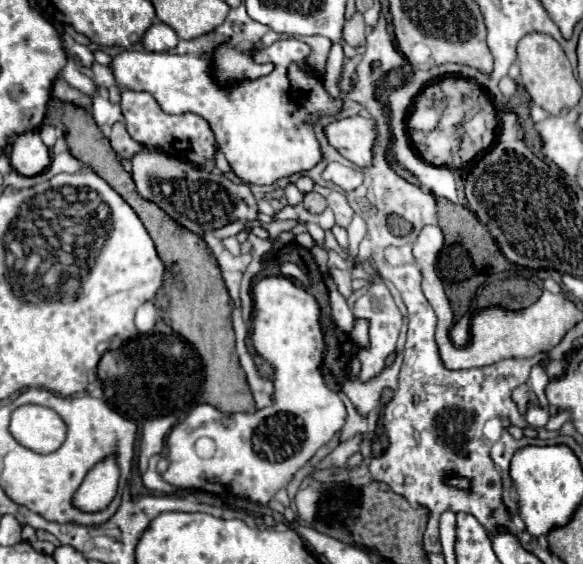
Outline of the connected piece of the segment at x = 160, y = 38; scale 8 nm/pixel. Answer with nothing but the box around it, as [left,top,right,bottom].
[142,22,178,52]

